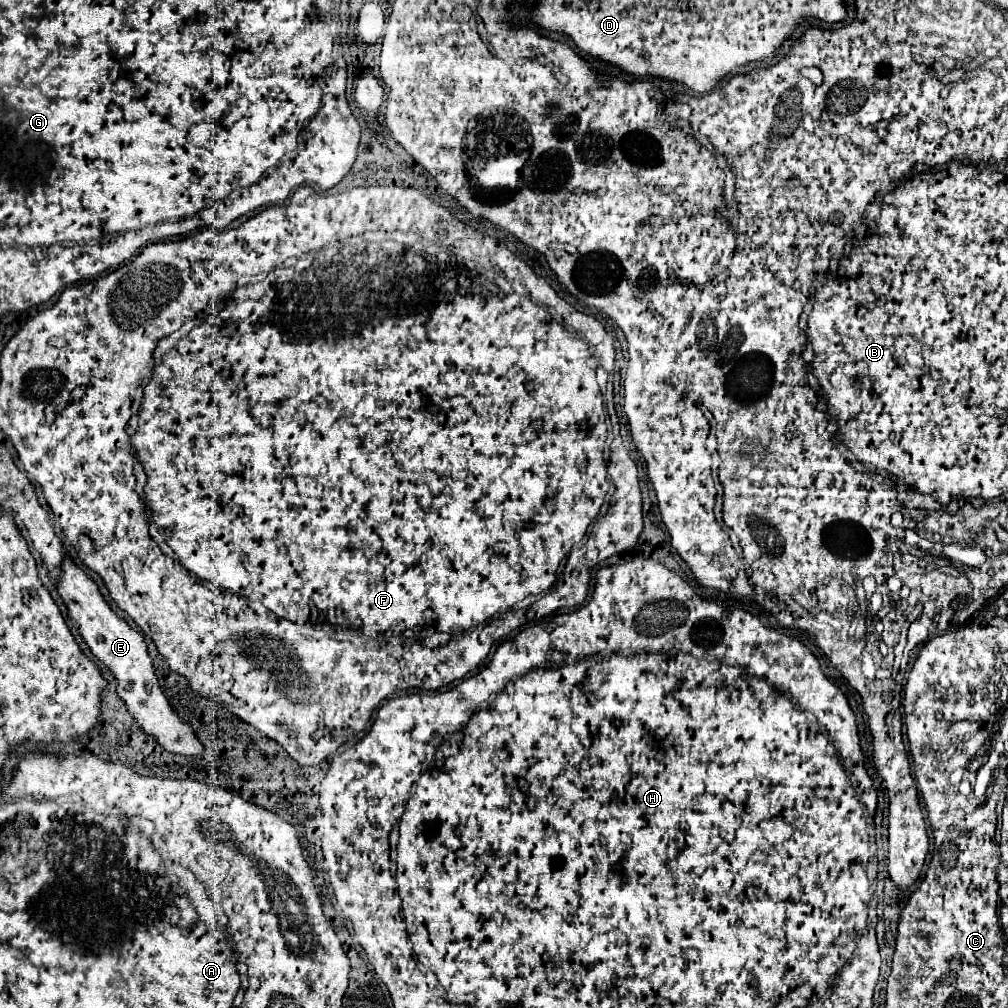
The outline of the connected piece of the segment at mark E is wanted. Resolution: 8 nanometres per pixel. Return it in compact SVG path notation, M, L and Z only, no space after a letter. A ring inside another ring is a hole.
M66 557L66 561L62 565L64 567L62 567L60 581L56 581L58 593L64 599L70 617L78 623L80 635L84 637L90 651L118 679L116 693L126 703L126 709L130 711L134 721L140 725L140 729L144 733L154 737L154 741L162 749L166 749L170 753L176 753L176 755L186 755L186 757L198 757L200 759L204 755L204 747L198 741L198 737L194 735L194 729L178 717L178 713L170 707L166 695L162 693L142 635L136 629L132 629L126 621L122 621L108 607L102 593L98 591L98 585L80 567L76 567L70 557Z

